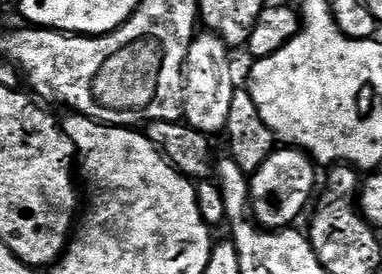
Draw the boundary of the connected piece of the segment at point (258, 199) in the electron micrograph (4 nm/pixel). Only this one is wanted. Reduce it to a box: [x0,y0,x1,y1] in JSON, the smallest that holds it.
[249,148,317,230]

